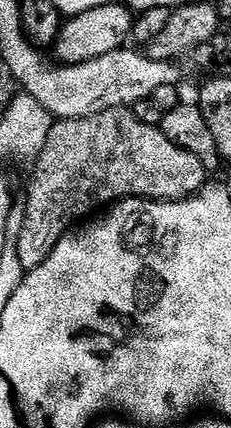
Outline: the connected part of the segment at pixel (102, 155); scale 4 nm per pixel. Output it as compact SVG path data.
M109 108L105 112L97 112L97 116L56 121L31 168L31 183L25 194L25 223L18 238L19 260L27 272L39 267L70 228L88 216L124 198L178 202L198 194L209 181L209 171L205 164L201 164L201 160L197 160L197 156L193 156L193 152L177 148L177 144L173 144L173 140L169 140L169 136L165 136L160 127L141 124L131 108Z

